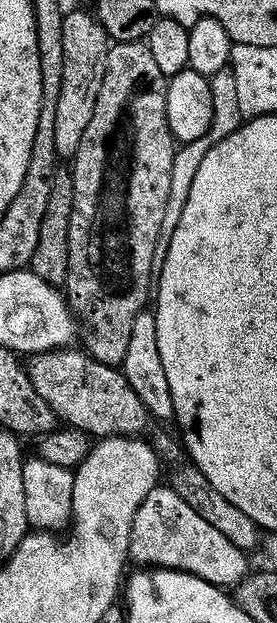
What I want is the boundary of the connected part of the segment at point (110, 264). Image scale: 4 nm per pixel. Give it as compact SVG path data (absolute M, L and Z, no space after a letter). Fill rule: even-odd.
M144 40L110 44L103 87L99 87L99 99L95 99L95 115L91 115L91 123L87 123L87 131L83 131L83 139L79 139L79 147L71 158L73 210L63 286L70 309L84 332L89 332L84 348L104 365L120 366L123 355L127 355L135 315L151 301L155 262L159 257L159 226L163 224L163 211L167 211L167 195L171 192L174 152L175 142L167 123L167 79L159 71L148 44Z

